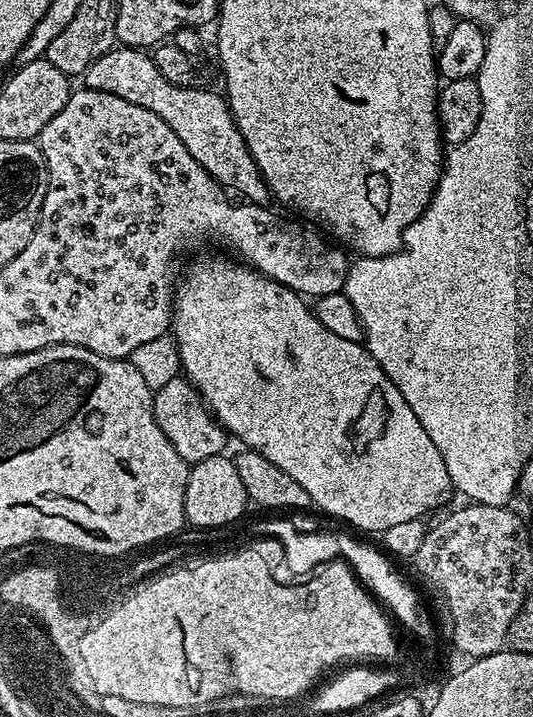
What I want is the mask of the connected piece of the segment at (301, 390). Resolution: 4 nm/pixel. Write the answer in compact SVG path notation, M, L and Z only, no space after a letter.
M227 255L224 256L208 256L205 260L198 260L189 268L185 276L183 273L182 279L174 289L172 323L170 325L170 335L176 345L176 352L180 355L180 367L183 375L196 387L197 392L204 399L204 405L208 407L209 412L215 416L229 437L236 439L237 436L244 443L243 447L245 449L262 454L262 458L268 459L269 462L274 462L274 466L278 466L278 470L286 470L286 474L290 474L290 478L294 478L294 482L298 482L298 486L302 486L302 490L306 490L306 494L310 494L312 503L317 509L320 507L322 511L329 512L330 515L337 516L338 519L345 520L346 523L353 524L354 527L361 528L364 532L382 534L386 530L390 530L390 526L399 526L402 522L410 522L411 520L427 517L427 512L434 511L447 498L448 492L451 493L453 491L450 474L448 473L448 464L442 458L438 446L434 446L434 442L430 442L430 434L426 434L426 429L422 427L422 422L418 422L414 410L410 410L410 402L406 402L406 398L402 398L398 386L394 386L394 382L390 382L390 378L386 378L382 366L378 366L378 362L369 354L367 347L363 343L346 342L346 338L338 338L338 334L333 334L331 330L326 330L326 326L322 326L322 322L318 322L318 318L315 311L310 307L309 301L301 296L300 293L293 290L293 288L282 286L278 281L271 280L268 276L263 276L261 272L248 267L247 263L241 262L239 259L229 258Z

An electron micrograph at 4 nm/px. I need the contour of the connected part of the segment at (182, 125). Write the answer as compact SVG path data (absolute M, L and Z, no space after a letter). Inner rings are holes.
M123 46L113 47L92 63L84 71L82 84L90 90L102 90L126 102L134 102L134 106L143 106L150 110L150 114L158 114L158 118L162 118L162 122L178 134L182 146L194 154L194 162L210 173L221 188L232 194L237 192L241 201L250 204L269 203L268 183L262 176L262 170L258 170L258 162L254 162L254 154L250 154L246 146L246 138L242 138L234 122L227 99L219 91L207 92L201 86L187 84L174 86L174 82L158 71L147 51Z

